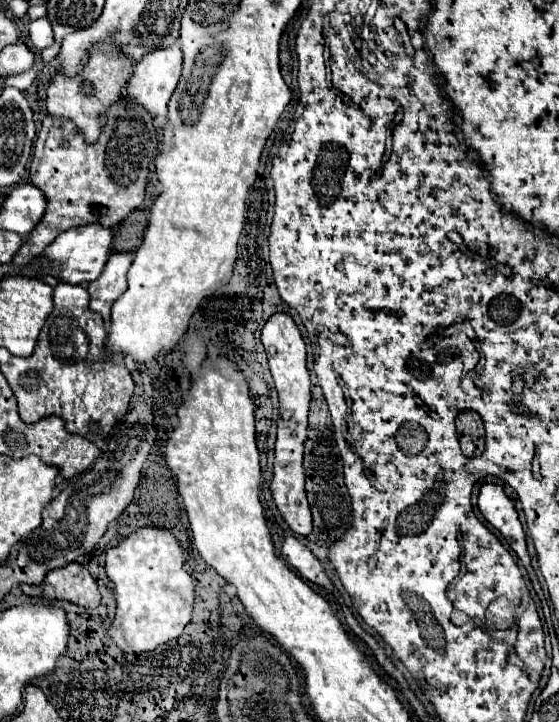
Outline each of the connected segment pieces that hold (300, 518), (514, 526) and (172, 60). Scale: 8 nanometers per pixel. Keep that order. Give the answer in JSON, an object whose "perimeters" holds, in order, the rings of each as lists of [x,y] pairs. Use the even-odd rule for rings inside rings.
{"perimeters":[[[[275,313],[269,317],[261,331],[261,341],[267,351],[269,369],[275,379],[275,389],[279,393],[279,421],[277,421],[277,441],[275,441],[275,475],[271,481],[273,501],[279,507],[287,525],[299,533],[309,535],[313,527],[311,507],[305,495],[305,471],[303,471],[303,443],[307,439],[307,413],[311,403],[311,379],[305,361],[303,337],[287,313]]],[[[485,483],[479,491],[479,501],[477,507],[481,511],[481,515],[495,527],[499,529],[499,533],[505,537],[505,541],[509,543],[509,547],[517,553],[517,557],[521,559],[523,567],[529,573],[531,581],[537,581],[533,569],[531,569],[531,561],[527,555],[527,545],[525,545],[525,533],[523,527],[519,523],[517,511],[513,507],[513,503],[509,501],[509,497],[503,493],[503,489],[495,483]]],[[[177,43],[171,47],[155,49],[155,51],[143,55],[143,59],[139,63],[135,63],[133,75],[127,85],[129,97],[133,97],[137,103],[141,103],[153,117],[167,115],[167,103],[169,103],[169,99],[181,79],[181,65],[183,65],[183,53]]]]}

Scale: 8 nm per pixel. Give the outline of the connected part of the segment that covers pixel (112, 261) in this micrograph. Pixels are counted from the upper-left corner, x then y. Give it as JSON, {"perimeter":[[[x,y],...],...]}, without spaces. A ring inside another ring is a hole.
{"perimeter":[[[131,251],[111,253],[101,277],[97,277],[95,281],[89,283],[89,289],[87,289],[89,297],[91,297],[89,309],[99,313],[107,325],[109,325],[111,307],[113,307],[115,299],[121,297],[121,293],[127,289],[127,271],[131,267],[131,261],[133,261]]]}

